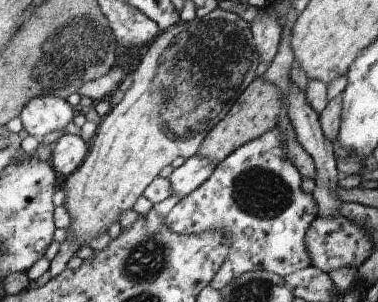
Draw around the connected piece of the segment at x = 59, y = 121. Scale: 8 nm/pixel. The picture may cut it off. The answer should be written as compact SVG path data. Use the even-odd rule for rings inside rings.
M48 94L28 101L19 117L27 134L41 140L50 132L66 128L76 114L76 108L65 98Z

